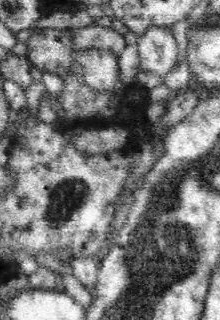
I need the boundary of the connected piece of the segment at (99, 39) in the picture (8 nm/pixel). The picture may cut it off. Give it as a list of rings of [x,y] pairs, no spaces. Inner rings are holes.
[[[85,26],[84,28],[68,28],[71,37],[74,38],[75,51],[85,48],[97,48],[113,53],[117,58],[126,48],[124,36],[111,27]]]

